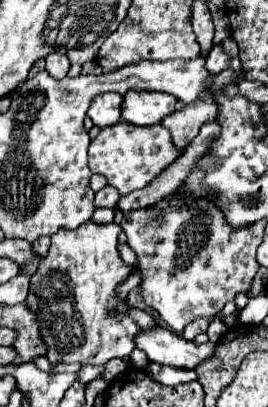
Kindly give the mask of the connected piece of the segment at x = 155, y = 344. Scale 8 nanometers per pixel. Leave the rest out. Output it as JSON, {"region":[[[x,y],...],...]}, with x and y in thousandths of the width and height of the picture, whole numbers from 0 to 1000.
{"region":[[[571,806],[549,816],[519,816],[504,835],[511,855],[526,855],[563,889],[660,899],[690,909],[728,909],[750,889],[795,880],[802,845],[765,840],[750,850],[690,835],[683,826],[623,811],[623,806]]]}

